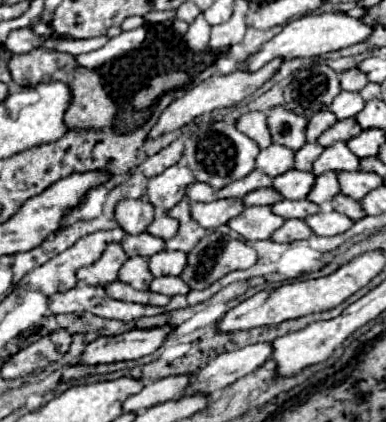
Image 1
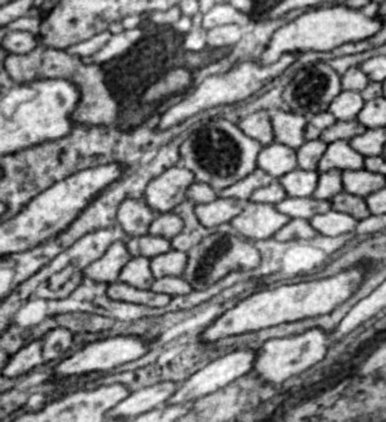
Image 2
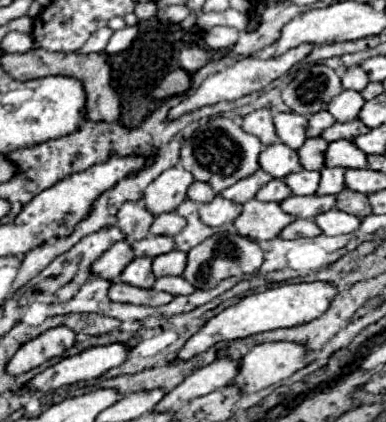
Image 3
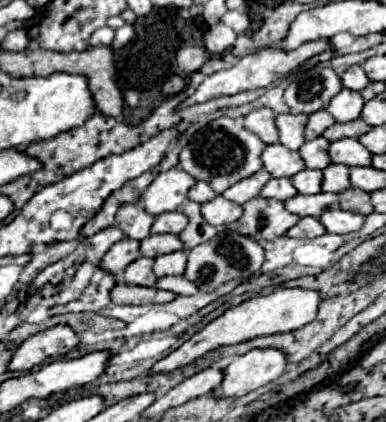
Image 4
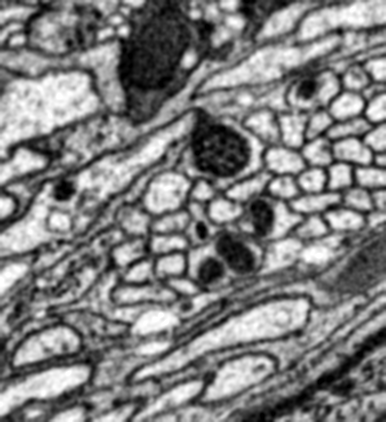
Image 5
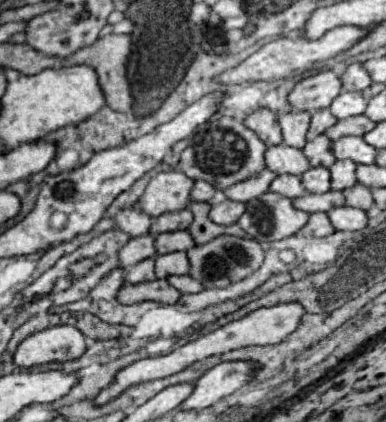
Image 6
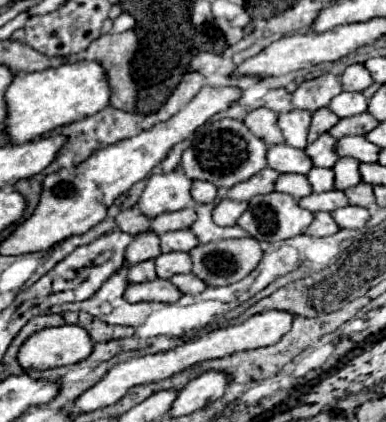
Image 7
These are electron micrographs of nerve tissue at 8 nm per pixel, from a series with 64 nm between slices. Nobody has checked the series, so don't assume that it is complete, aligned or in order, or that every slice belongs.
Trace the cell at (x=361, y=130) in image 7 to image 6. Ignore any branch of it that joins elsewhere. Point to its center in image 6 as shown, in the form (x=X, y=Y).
(x=356, y=126)

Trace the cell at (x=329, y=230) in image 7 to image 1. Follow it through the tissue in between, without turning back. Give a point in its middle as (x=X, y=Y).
(x=294, y=230)

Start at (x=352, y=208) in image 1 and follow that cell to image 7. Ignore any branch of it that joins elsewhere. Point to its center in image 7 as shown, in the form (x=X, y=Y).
(x=362, y=195)

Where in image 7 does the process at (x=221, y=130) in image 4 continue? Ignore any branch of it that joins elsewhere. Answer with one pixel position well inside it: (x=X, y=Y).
(x=225, y=153)

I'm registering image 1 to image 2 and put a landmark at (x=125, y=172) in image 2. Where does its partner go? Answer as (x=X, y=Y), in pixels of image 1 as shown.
(x=125, y=172)

